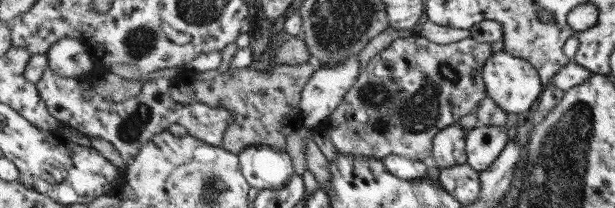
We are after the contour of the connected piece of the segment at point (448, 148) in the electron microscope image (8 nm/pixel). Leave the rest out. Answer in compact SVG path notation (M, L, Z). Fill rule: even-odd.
M455 123L438 132L434 140L434 154L432 163L436 168L451 168L458 164L468 163L466 140L468 137L466 128L461 123Z

